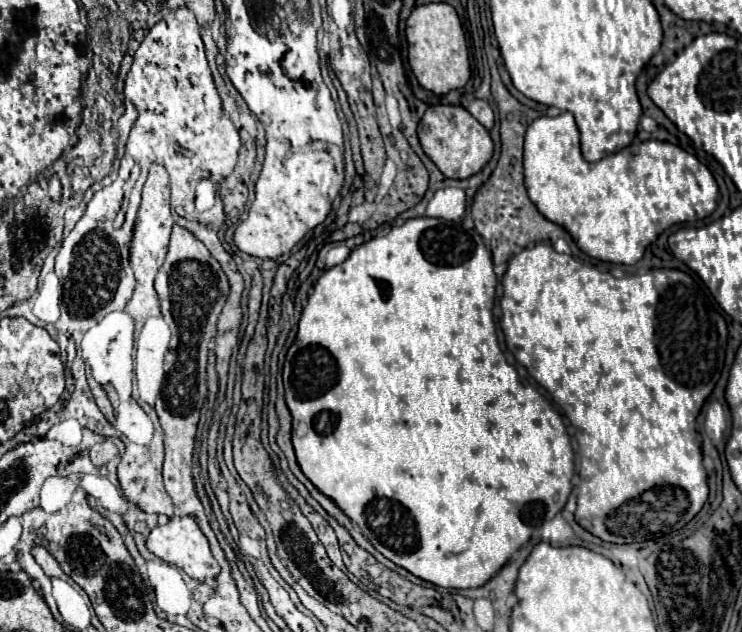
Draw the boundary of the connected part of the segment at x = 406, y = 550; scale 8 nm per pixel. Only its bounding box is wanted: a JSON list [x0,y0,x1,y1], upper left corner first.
[282,217,574,589]

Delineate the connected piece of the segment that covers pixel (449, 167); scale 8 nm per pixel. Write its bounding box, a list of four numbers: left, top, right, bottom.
[418,105,494,179]

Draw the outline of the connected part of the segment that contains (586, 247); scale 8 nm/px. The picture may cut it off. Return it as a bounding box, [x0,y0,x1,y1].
[524,107,718,265]

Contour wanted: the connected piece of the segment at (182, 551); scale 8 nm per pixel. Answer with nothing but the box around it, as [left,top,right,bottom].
[146,517,220,581]

